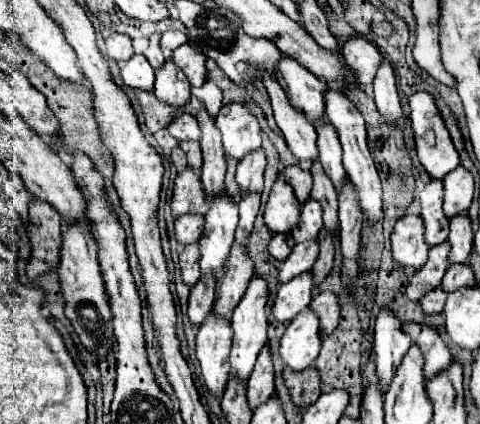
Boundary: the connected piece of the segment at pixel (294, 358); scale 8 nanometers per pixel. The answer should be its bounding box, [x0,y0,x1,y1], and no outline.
[281,310,319,372]

